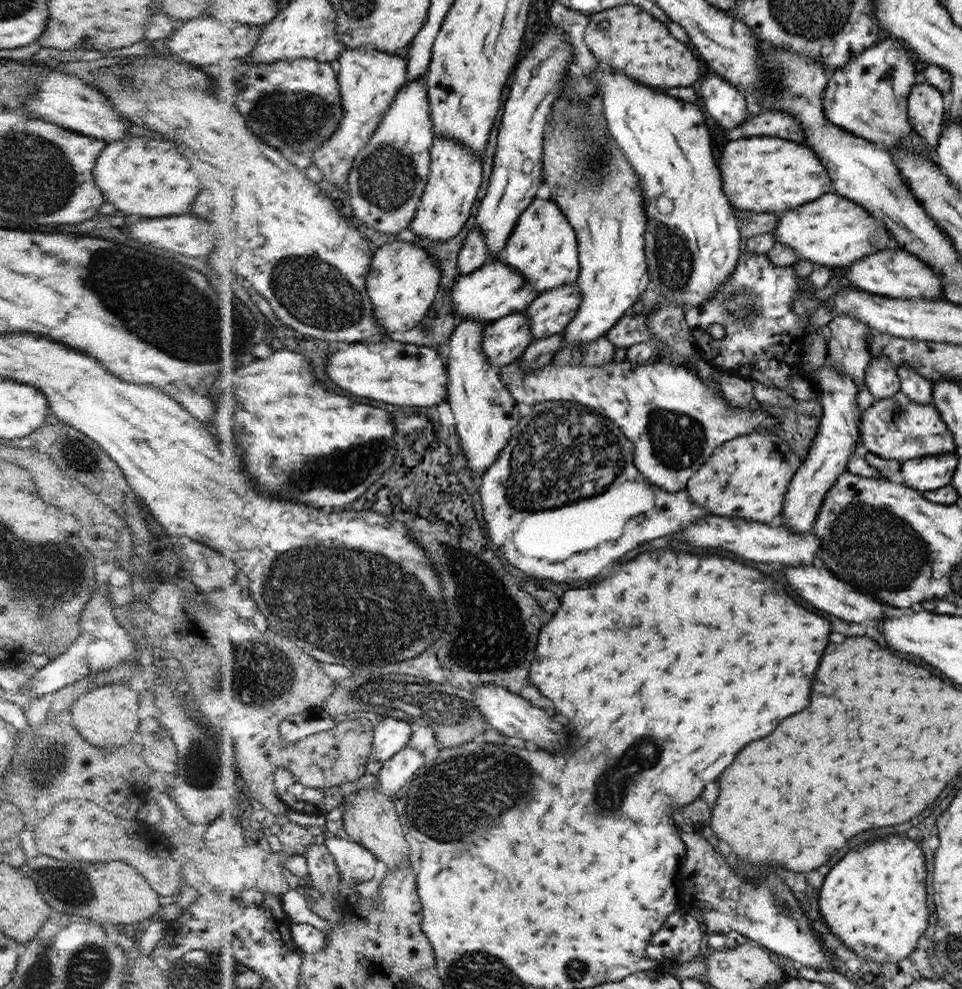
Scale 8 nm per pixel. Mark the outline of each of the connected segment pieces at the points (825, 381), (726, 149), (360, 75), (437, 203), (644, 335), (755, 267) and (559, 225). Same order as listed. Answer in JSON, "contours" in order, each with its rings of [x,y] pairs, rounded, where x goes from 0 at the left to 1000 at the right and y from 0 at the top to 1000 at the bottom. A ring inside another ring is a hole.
{"contours":[[[[861,365],[845,382],[850,388],[849,395],[853,397],[856,421],[850,439],[846,442],[840,461],[836,464],[836,469],[825,478],[825,483],[821,486],[815,514],[812,518],[815,522],[814,531],[827,540],[841,538],[844,529],[849,525],[859,497],[864,495],[867,486],[873,483],[873,479],[881,473],[884,460],[890,455],[895,455],[896,439],[894,439],[893,430],[895,429],[896,416],[890,411],[890,399],[895,392],[890,391],[890,388],[885,384],[886,382],[869,377],[866,374],[866,369]]],[[[805,138],[762,139],[748,146],[745,163],[754,196],[770,217],[782,214],[812,216],[868,194],[866,181],[852,158],[848,158],[849,154],[834,144],[821,144],[820,141]]],[[[376,47],[370,51],[368,49],[361,50],[356,55],[353,63],[352,79],[360,119],[356,122],[351,133],[347,134],[347,139],[343,143],[339,143],[339,146],[333,147],[325,155],[324,160],[343,185],[358,190],[360,186],[363,186],[372,158],[375,158],[376,152],[389,140],[389,135],[399,123],[403,111],[407,109],[413,97],[424,85],[426,69],[421,53],[401,53],[387,49],[387,47]]],[[[462,138],[453,142],[449,157],[450,174],[428,229],[435,239],[464,247],[490,223],[489,216],[496,209],[496,196],[502,181],[500,160],[492,155],[489,148],[482,148],[472,140]]],[[[652,316],[632,334],[631,342],[638,348],[639,354],[643,352],[652,353],[657,348],[674,347],[676,344],[680,344],[680,340],[674,334],[673,320],[669,317],[655,320]]],[[[771,257],[763,277],[740,303],[736,301],[730,309],[710,312],[728,362],[740,366],[753,377],[819,394],[821,381],[837,379],[833,366],[834,344],[839,340],[842,320],[830,320],[823,313],[823,306],[832,295],[837,301],[847,299],[846,293],[836,294],[837,282],[827,278],[824,269],[802,267],[797,257]],[[740,328],[753,331],[755,338],[749,343],[742,343],[735,336]]],[[[555,199],[529,240],[523,253],[523,264],[541,274],[547,285],[559,293],[560,299],[568,293],[600,285],[603,279],[603,246],[583,209],[574,202]]]]}

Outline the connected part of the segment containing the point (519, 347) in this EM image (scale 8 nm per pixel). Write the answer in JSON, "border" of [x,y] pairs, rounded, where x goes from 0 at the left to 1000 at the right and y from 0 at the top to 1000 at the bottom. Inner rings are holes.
{"border":[[[546,314],[507,327],[502,338],[503,358],[509,368],[519,374],[542,362],[553,346],[554,335],[551,334],[551,322],[547,322]]]}

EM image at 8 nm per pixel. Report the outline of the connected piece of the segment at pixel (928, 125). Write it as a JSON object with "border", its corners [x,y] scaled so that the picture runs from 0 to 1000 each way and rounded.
{"border":[[[954,82],[950,85],[945,97],[945,119],[954,140],[958,140],[958,144],[969,148],[972,153],[977,146],[983,119],[979,94],[967,84]]]}

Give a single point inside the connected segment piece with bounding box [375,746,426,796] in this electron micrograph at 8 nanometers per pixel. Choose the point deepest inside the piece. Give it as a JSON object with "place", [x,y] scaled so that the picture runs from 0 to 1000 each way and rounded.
{"place":[414,781]}

